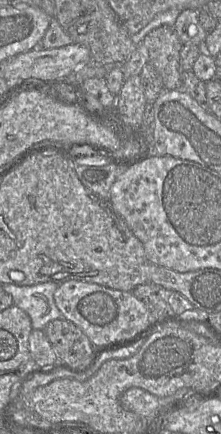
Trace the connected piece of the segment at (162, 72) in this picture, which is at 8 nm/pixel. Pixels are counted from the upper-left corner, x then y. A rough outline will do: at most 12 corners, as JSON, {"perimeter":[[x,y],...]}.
{"perimeter":[[162,25],[142,40],[164,90],[181,86],[182,43]]}

